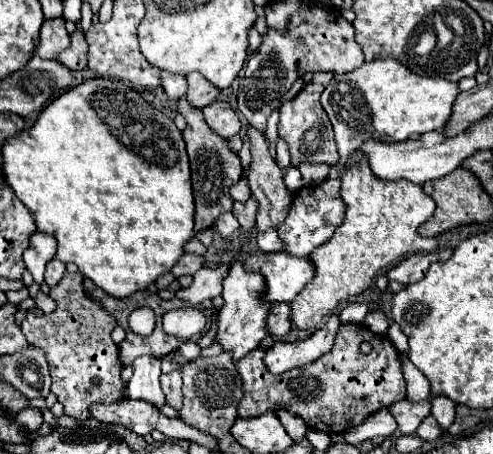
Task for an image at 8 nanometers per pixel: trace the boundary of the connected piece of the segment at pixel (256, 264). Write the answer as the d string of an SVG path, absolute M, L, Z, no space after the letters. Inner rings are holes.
M289 251L249 255L245 267L263 273L267 281L267 299L275 303L291 303L305 283L315 277L313 261L309 257L291 255Z

